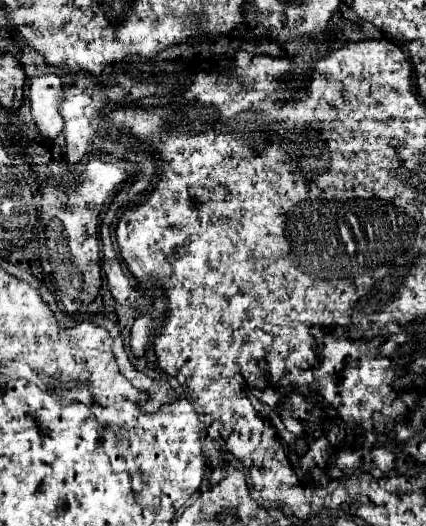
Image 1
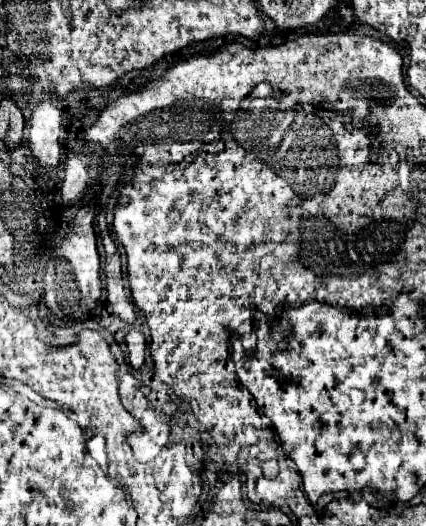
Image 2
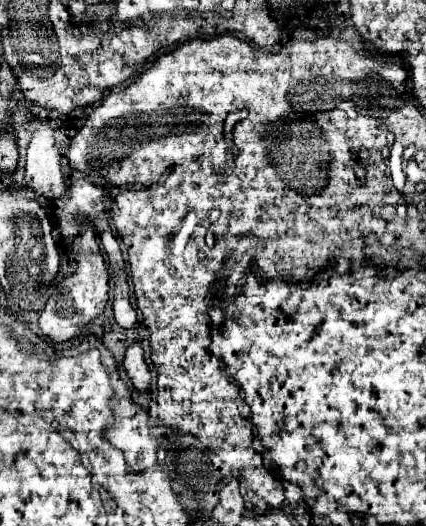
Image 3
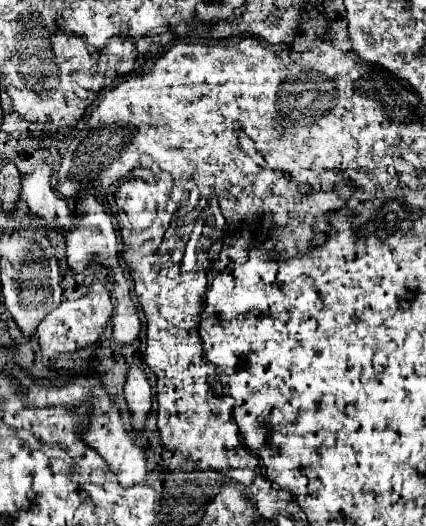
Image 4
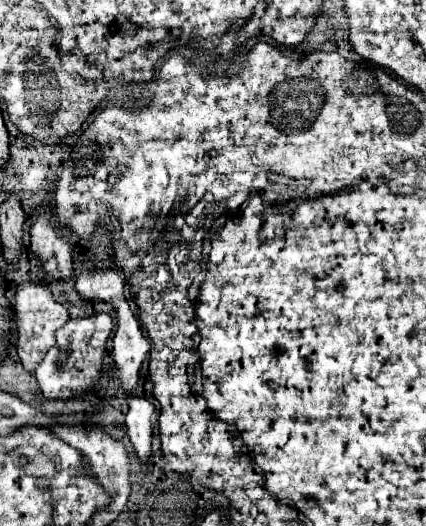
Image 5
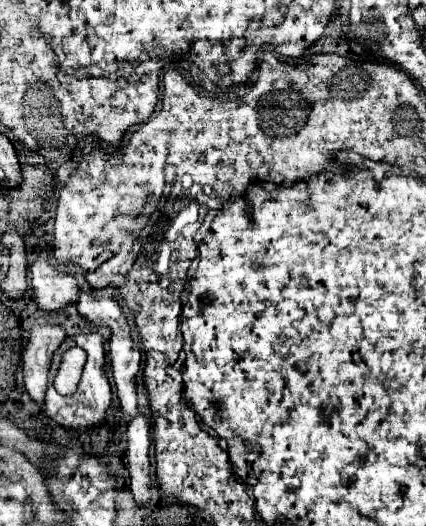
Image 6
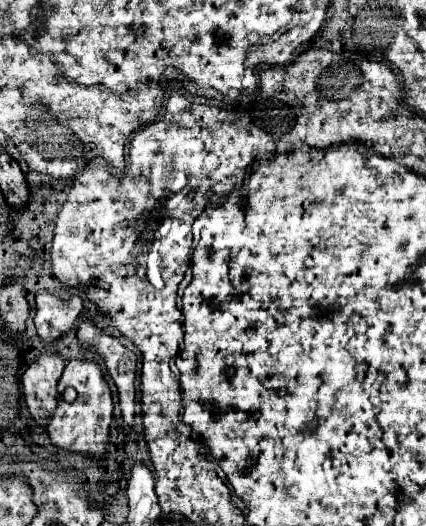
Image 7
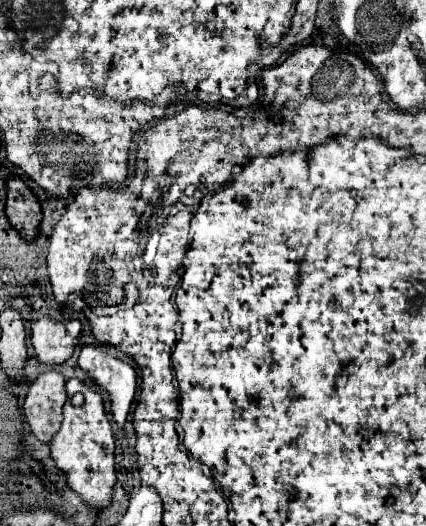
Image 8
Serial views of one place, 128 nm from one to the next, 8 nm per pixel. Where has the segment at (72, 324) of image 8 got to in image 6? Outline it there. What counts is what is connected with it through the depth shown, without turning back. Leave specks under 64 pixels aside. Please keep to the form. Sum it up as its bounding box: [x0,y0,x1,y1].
[30,250,78,312]

